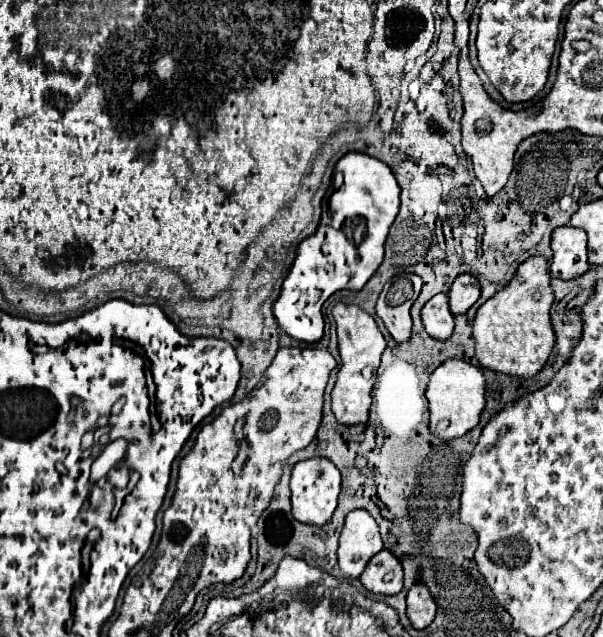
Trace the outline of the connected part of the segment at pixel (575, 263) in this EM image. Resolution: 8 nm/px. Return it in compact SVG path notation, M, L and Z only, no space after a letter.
M561 226L553 232L551 238L553 262L551 262L551 276L569 280L581 276L587 268L587 236L579 228Z

